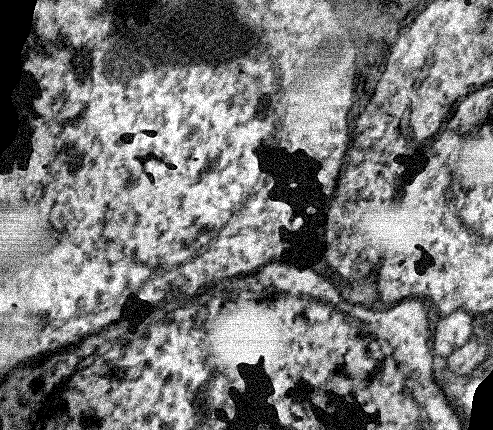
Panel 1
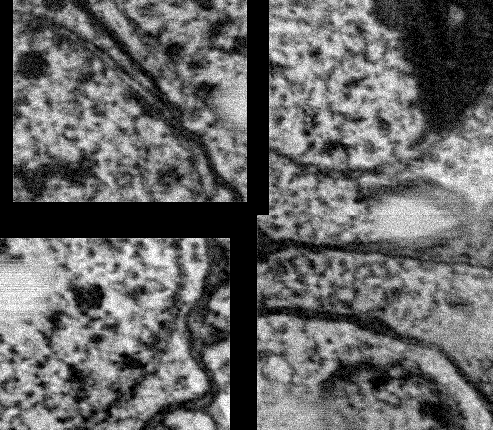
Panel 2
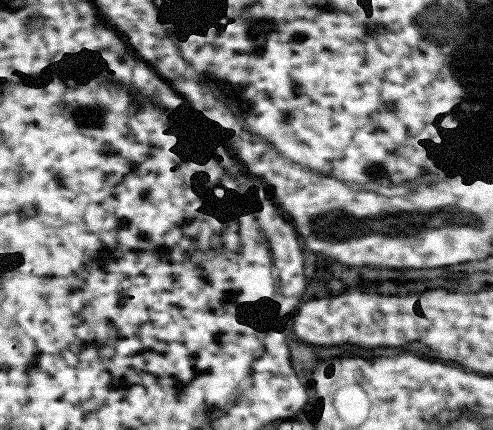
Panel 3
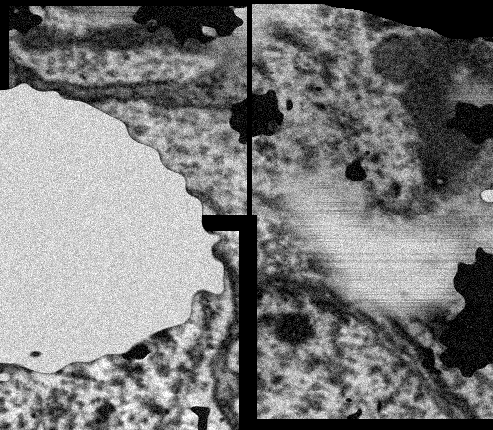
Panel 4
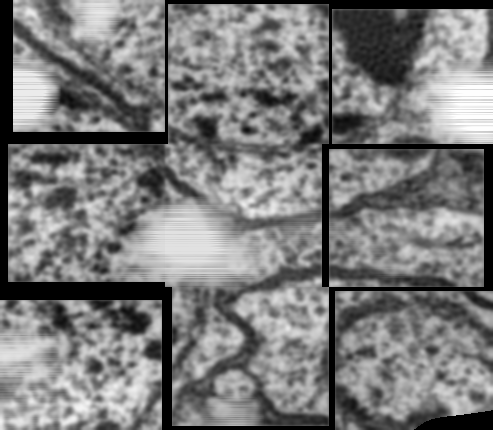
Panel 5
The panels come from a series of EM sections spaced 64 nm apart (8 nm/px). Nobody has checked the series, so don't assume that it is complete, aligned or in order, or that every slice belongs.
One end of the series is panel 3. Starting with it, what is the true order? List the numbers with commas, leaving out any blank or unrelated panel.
3, 4, 2, 1, 5

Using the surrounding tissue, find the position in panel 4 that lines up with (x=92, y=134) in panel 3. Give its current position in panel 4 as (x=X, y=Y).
(x=295, y=347)

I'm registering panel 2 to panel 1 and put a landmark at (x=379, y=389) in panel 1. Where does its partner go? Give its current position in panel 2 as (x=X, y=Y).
(x=112, y=367)

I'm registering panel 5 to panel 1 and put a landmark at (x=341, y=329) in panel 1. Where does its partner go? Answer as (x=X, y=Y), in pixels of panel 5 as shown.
(x=189, y=288)

